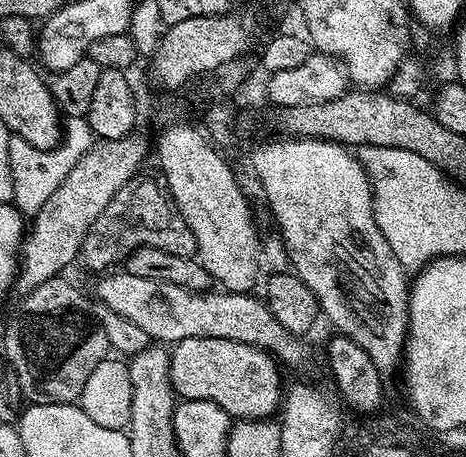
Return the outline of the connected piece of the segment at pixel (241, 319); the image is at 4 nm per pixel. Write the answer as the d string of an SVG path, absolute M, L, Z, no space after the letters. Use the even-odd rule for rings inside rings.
M112 271L96 285L95 300L110 307L130 323L146 331L156 343L175 343L182 339L213 337L234 339L234 343L246 343L264 349L276 358L281 366L300 365L304 361L304 341L296 337L268 310L259 296L251 297L248 291L205 291L196 293L174 283L158 283L154 279L142 279L142 275L130 275L126 271Z

